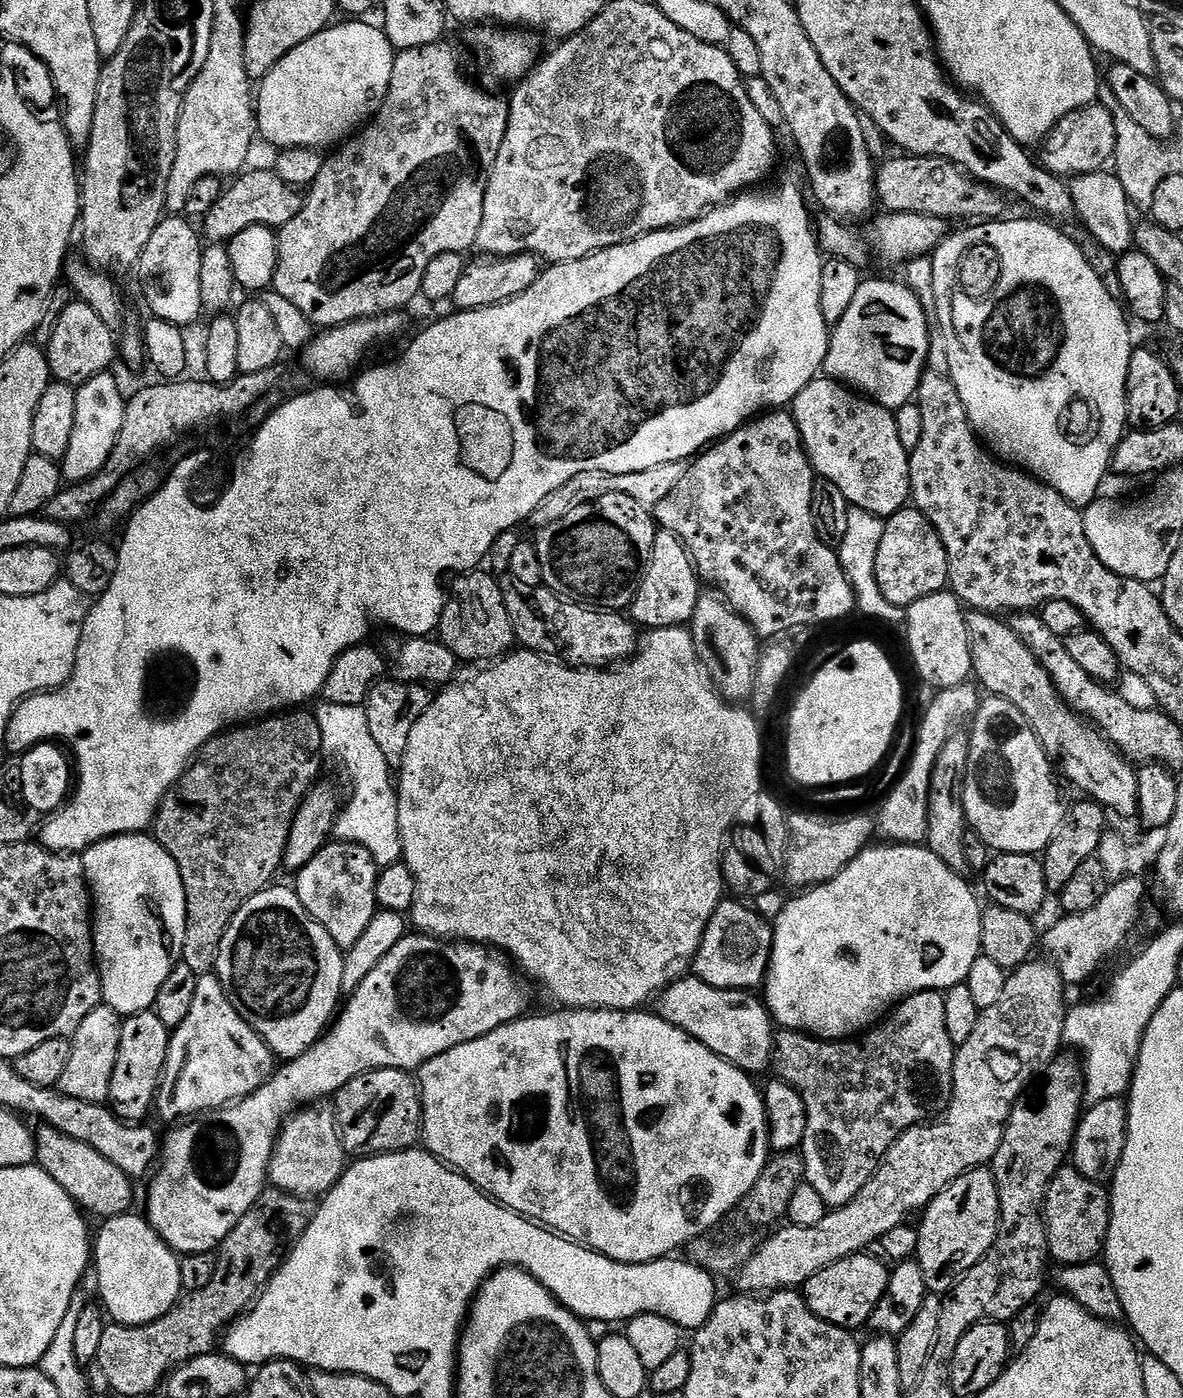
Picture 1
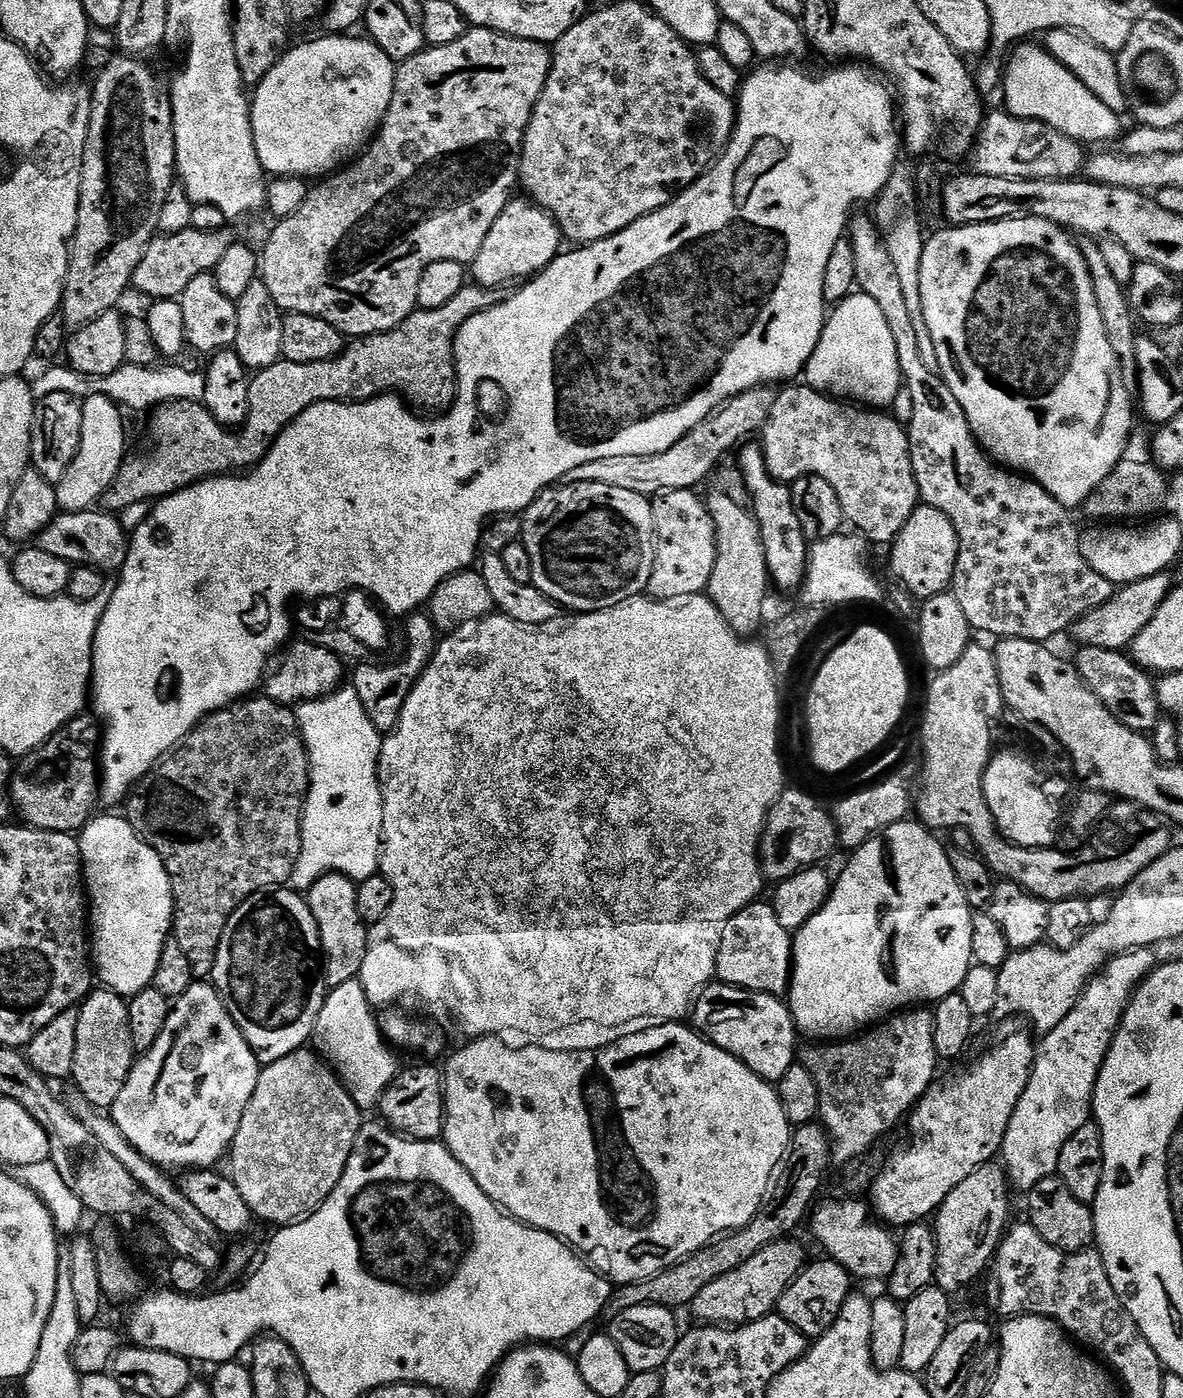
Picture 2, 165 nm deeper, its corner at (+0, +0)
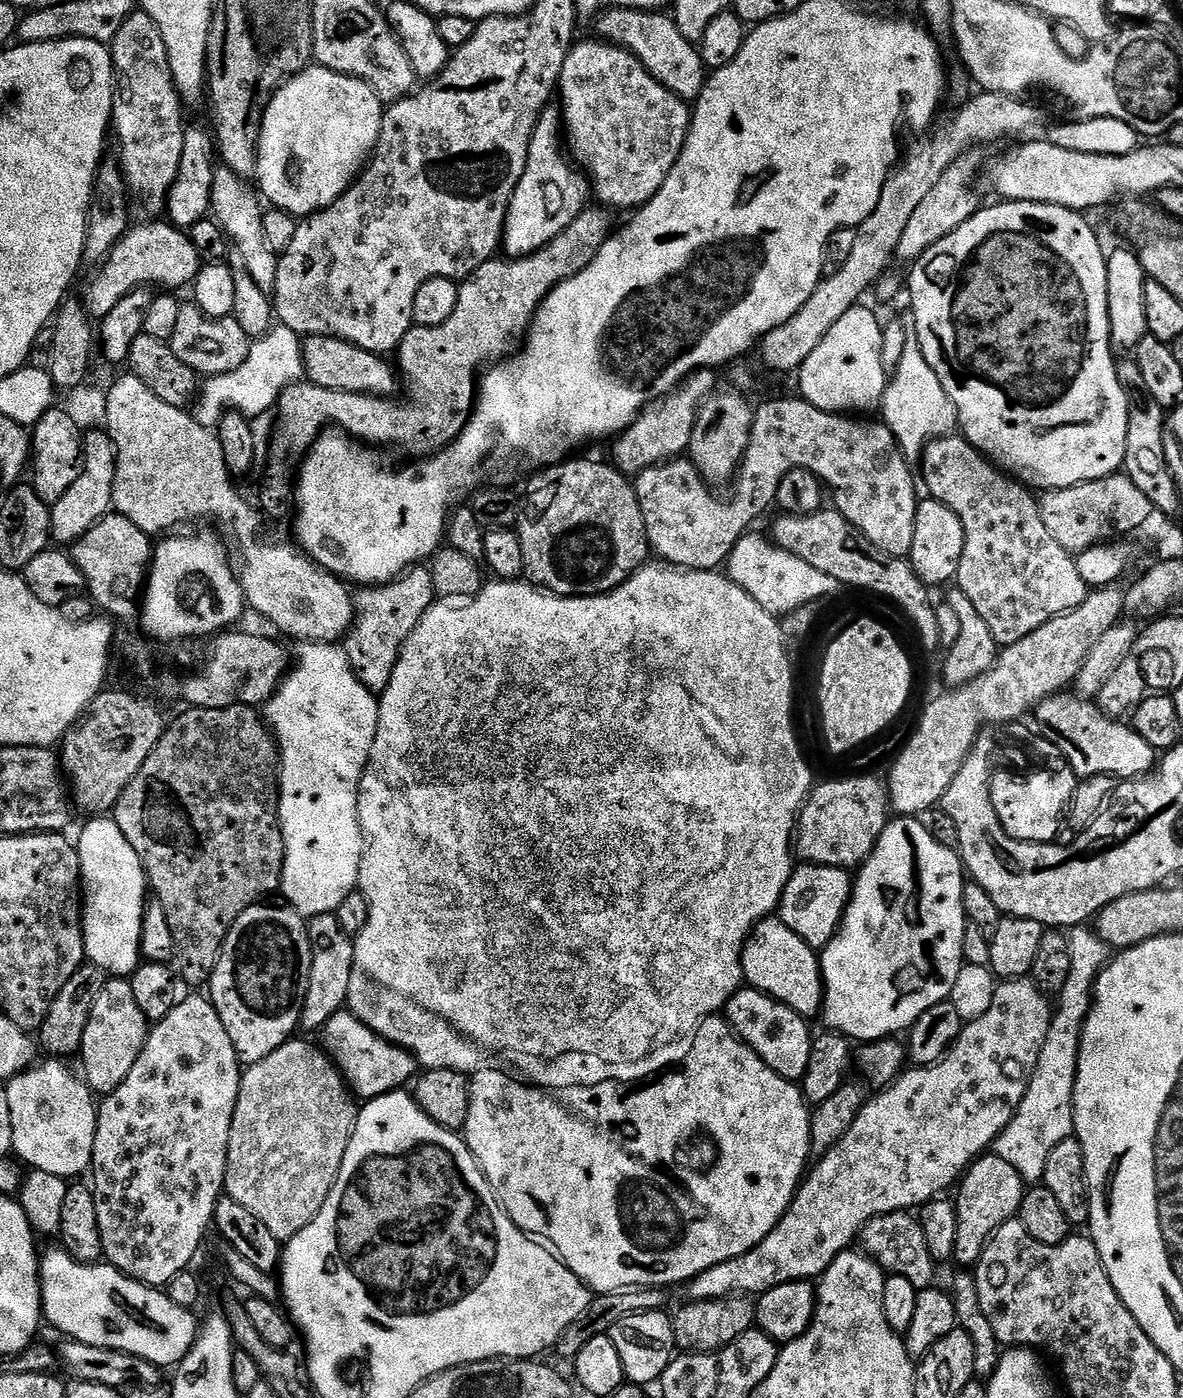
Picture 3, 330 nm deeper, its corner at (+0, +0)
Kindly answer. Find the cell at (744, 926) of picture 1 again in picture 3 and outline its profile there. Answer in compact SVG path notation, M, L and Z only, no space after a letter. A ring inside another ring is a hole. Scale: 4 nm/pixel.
M778 918L760 921L748 935L748 941L744 943L740 961L747 987L765 992L770 998L782 1002L799 1016L813 1018L812 1016L819 1017L821 1015L824 1003L824 975L820 972L820 957L817 949L802 942L802 938L798 938L798 934L794 934L794 930L790 930L790 926L786 926Z

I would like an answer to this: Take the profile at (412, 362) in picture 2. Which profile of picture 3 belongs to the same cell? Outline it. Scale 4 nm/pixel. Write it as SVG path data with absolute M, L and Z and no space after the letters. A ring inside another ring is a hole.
M600 206L592 207L585 207L566 231L558 234L558 238L554 238L534 255L519 258L493 258L482 266L478 266L476 273L460 284L458 306L454 314L450 314L450 318L442 322L442 326L422 326L421 328L414 326L404 335L404 340L398 349L398 357L400 356L398 372L403 383L405 385L408 383L408 388L412 391L412 404L403 404L398 400L399 398L323 389L322 386L309 382L291 384L280 395L280 402L274 409L276 425L272 428L272 445L268 448L269 510L284 512L288 508L289 511L289 492L294 473L299 469L304 457L312 451L318 437L329 426L335 426L353 441L363 442L368 446L389 444L392 448L401 448L408 458L427 458L441 452L445 446L456 440L472 416L474 401L478 395L478 377L482 369L493 362L500 362L511 357L521 347L545 298L559 284L574 278L582 270L586 270L586 266L594 262L598 250L602 250L608 237L613 235L613 213Z

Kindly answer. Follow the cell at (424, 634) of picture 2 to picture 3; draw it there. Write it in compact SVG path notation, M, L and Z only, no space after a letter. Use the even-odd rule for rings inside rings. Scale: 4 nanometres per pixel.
M417 566L408 569L403 576L389 584L364 586L355 593L356 620L343 641L344 652L350 658L350 666L366 690L382 693L390 686L390 676L400 657L402 646L418 626L422 614L430 610L438 597L434 590L431 567Z

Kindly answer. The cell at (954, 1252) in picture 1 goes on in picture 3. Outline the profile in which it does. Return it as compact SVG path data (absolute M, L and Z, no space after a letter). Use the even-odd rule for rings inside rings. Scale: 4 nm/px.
M985 1154L964 1172L959 1188L960 1193L954 1196L958 1214L958 1242L954 1242L954 1260L960 1266L975 1266L993 1234L1019 1213L1026 1183L1009 1162L1004 1162L995 1154Z

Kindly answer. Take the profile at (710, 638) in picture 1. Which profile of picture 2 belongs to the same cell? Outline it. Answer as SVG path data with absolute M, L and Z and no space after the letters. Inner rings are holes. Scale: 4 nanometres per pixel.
M732 470L718 476L711 481L712 489L706 495L706 507L716 527L714 574L710 574L706 595L737 636L752 638L764 620L764 599L770 589L766 550L750 507L748 489L744 487L739 471Z

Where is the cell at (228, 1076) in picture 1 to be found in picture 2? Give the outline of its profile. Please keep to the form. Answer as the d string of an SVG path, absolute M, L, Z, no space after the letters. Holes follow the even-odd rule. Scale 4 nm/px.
M193 982L186 994L172 1004L172 1013L166 1018L166 1026L162 1026L162 1034L158 1034L154 1046L133 1063L126 1086L122 1086L118 1102L112 1104L110 1115L133 1150L158 1167L212 1170L223 1156L225 1159L229 1155L246 1102L254 1098L261 1067L255 1050L246 1042L242 1030L238 1030L215 987L208 982Z

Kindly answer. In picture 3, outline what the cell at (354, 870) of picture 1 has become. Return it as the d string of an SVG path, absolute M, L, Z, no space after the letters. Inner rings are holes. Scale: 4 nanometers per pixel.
M330 912L311 917L307 926L312 961L302 1002L300 1028L319 1033L334 1014L345 1011L350 994L350 970L354 968L354 940L338 926L338 918Z

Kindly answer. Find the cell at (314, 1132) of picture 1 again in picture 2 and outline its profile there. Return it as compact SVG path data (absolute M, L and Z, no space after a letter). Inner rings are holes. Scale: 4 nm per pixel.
M315 1051L286 1054L286 1058L278 1058L278 1062L263 1065L258 1086L254 1086L254 1098L246 1102L242 1122L238 1122L238 1134L234 1134L230 1149L232 1181L238 1186L238 1194L242 1194L242 1199L250 1206L253 1217L275 1226L287 1226L313 1216L328 1201L346 1170L346 1162L350 1162L354 1142L360 1133L360 1116L362 1109Z

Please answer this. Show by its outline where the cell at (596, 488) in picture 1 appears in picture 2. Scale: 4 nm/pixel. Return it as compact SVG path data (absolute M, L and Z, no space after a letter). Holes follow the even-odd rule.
M761 386L731 396L711 416L707 416L698 426L694 426L690 434L674 442L670 450L662 450L662 454L653 456L598 458L598 462L586 462L586 466L570 470L570 474L564 476L563 483L602 482L602 486L618 486L622 490L634 490L634 494L642 494L649 498L670 490L699 489L699 484L713 475L712 470L726 452L732 447L735 449L743 445L749 438L755 437L752 436L755 432L757 435L763 429L764 423L770 418L770 410L774 410L776 394L775 387Z

